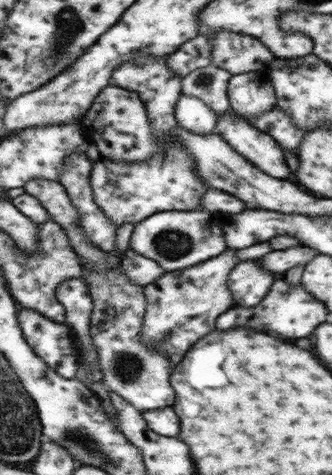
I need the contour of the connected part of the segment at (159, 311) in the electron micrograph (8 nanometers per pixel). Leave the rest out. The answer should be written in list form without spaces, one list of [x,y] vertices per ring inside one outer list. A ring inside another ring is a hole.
[[[226,249],[218,257],[189,268],[166,272],[144,286],[146,313],[140,331],[142,342],[148,348],[166,352],[175,363],[181,360],[190,345],[208,335],[214,329],[218,316],[234,305],[232,292],[228,289],[228,276],[238,262],[236,249]]]

